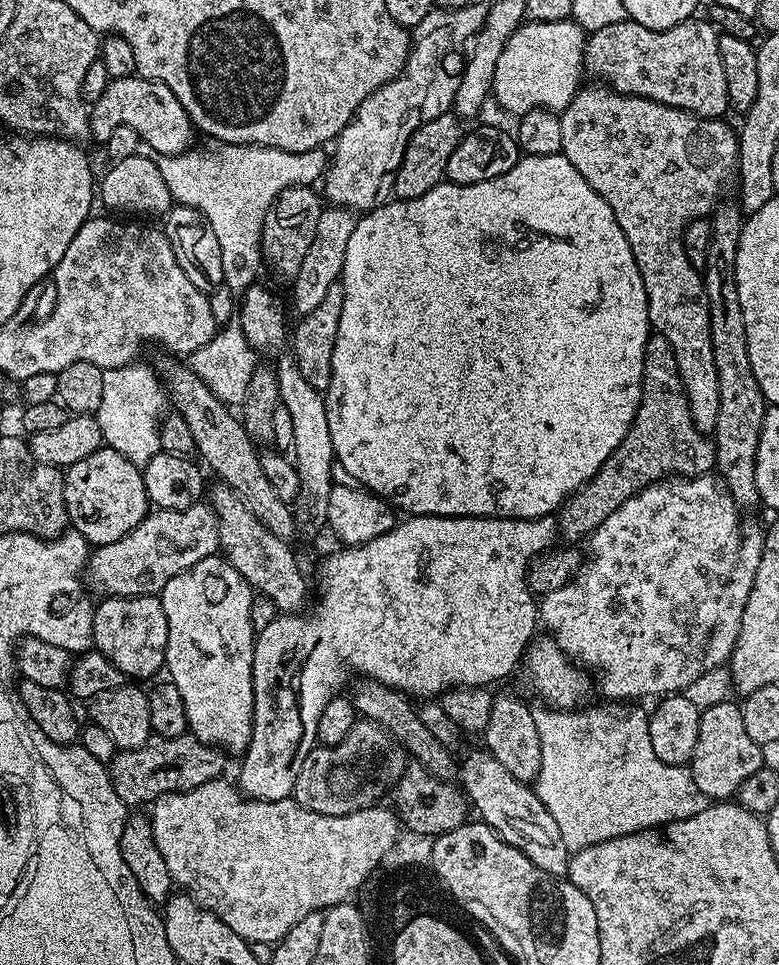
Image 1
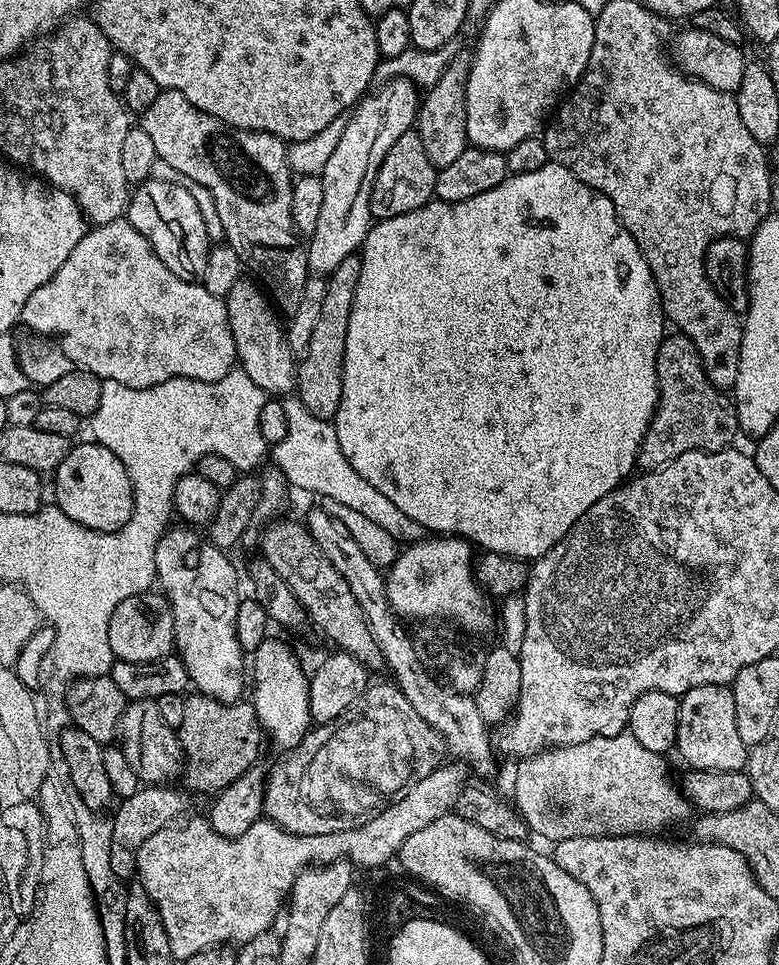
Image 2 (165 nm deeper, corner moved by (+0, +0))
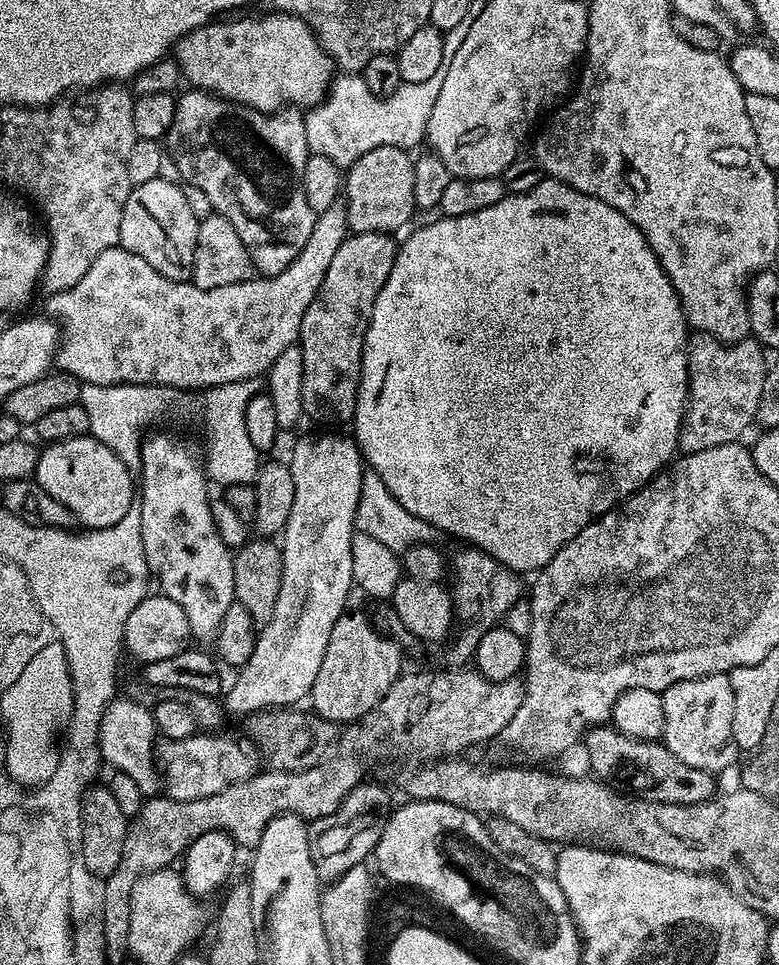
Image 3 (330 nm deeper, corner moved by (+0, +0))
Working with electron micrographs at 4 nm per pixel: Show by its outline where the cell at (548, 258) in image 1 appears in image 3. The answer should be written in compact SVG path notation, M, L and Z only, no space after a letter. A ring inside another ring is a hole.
M542 178L538 186L534 186L525 192L513 192L506 194L494 206L486 206L486 210L474 210L474 214L462 214L461 216L441 215L440 220L433 224L424 224L417 232L409 231L402 243L396 249L394 266L390 270L390 278L386 278L386 286L378 290L378 298L374 302L374 310L370 318L370 326L366 330L364 349L362 350L362 370L360 371L360 385L358 386L358 398L356 399L356 434L354 441L360 449L363 463L371 471L382 478L386 488L397 499L397 502L406 508L414 516L436 528L445 537L457 536L469 545L481 548L486 554L490 554L499 564L505 564L517 574L535 573L545 568L552 561L554 554L562 550L566 542L570 542L592 520L598 520L608 513L611 508L628 499L632 493L643 488L672 463L680 446L680 428L684 425L684 408L688 405L688 338L690 329L688 319L680 305L678 294L670 282L670 278L662 270L654 250L646 242L646 238L614 206L606 206L598 198L590 198L590 194L582 194L574 190L568 184L560 180Z

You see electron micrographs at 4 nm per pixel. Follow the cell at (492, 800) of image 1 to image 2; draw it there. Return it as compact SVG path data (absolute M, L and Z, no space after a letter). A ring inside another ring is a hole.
M322 506L309 510L306 527L314 542L318 542L322 554L330 558L330 566L334 566L334 570L338 570L338 574L346 578L346 586L350 586L350 594L354 594L358 606L362 608L362 614L366 614L366 626L370 626L370 634L374 634L374 642L378 642L378 650L382 650L387 671L392 671L391 679L402 690L402 694L406 694L410 706L414 706L418 715L427 724L434 726L434 730L438 730L445 749L451 755L453 752L456 755L453 757L459 763L471 771L473 768L480 776L490 775L496 768L498 756L494 751L493 733L482 718L482 713L478 711L475 695L455 692L453 688L445 686L420 661L412 645L412 636L404 630L401 617L397 616L388 601L384 585L385 573L376 568L374 562L366 558L366 554L362 554L358 542L350 538L350 530L346 530L346 526L338 522L338 518L330 518L330 514Z

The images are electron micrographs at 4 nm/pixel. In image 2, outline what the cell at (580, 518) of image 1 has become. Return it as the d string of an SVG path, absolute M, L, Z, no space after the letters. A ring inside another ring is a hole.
M673 331L665 335L663 342L658 346L656 382L660 385L660 400L656 404L656 413L652 416L652 425L648 427L640 443L638 464L641 469L660 468L687 452L717 452L735 441L732 439L740 432L736 402L727 391L716 388L708 381L702 358L694 342L681 332Z

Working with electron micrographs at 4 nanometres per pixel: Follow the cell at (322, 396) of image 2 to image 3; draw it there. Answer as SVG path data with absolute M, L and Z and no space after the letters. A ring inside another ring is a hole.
M352 232L348 235L334 253L326 278L322 278L318 294L314 294L314 302L310 302L306 314L302 314L298 346L302 350L302 406L307 419L317 420L320 424L344 424L355 417L366 330L370 326L378 290L386 286L396 257L398 244L392 240L395 239L387 232Z

